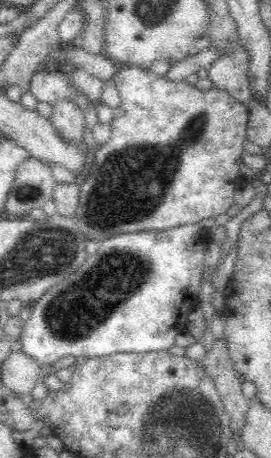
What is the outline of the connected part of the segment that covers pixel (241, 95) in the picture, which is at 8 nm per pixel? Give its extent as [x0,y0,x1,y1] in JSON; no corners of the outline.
[208,47,252,108]

